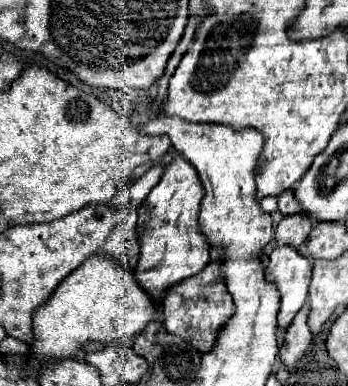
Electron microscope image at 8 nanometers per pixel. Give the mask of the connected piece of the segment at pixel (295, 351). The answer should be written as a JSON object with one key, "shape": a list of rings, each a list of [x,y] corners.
{"shape":[[[309,301],[301,307],[301,311],[295,315],[295,319],[291,321],[291,325],[287,327],[285,339],[283,339],[281,349],[279,349],[281,361],[289,369],[295,367],[295,363],[303,357],[303,353],[307,351],[309,341],[311,341],[311,329],[307,329],[307,313],[311,313]]]}

